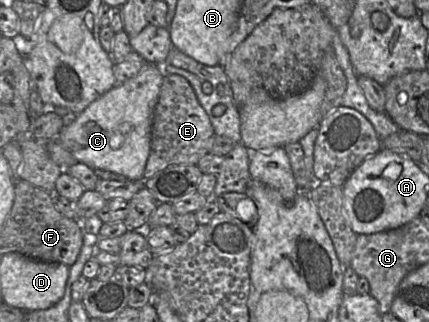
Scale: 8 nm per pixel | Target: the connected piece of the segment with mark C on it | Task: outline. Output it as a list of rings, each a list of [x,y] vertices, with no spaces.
[[[146,63],[140,72],[90,103],[76,120],[63,126],[57,139],[79,163],[110,171],[131,181],[144,180],[150,154],[151,131],[164,76],[162,65]]]

